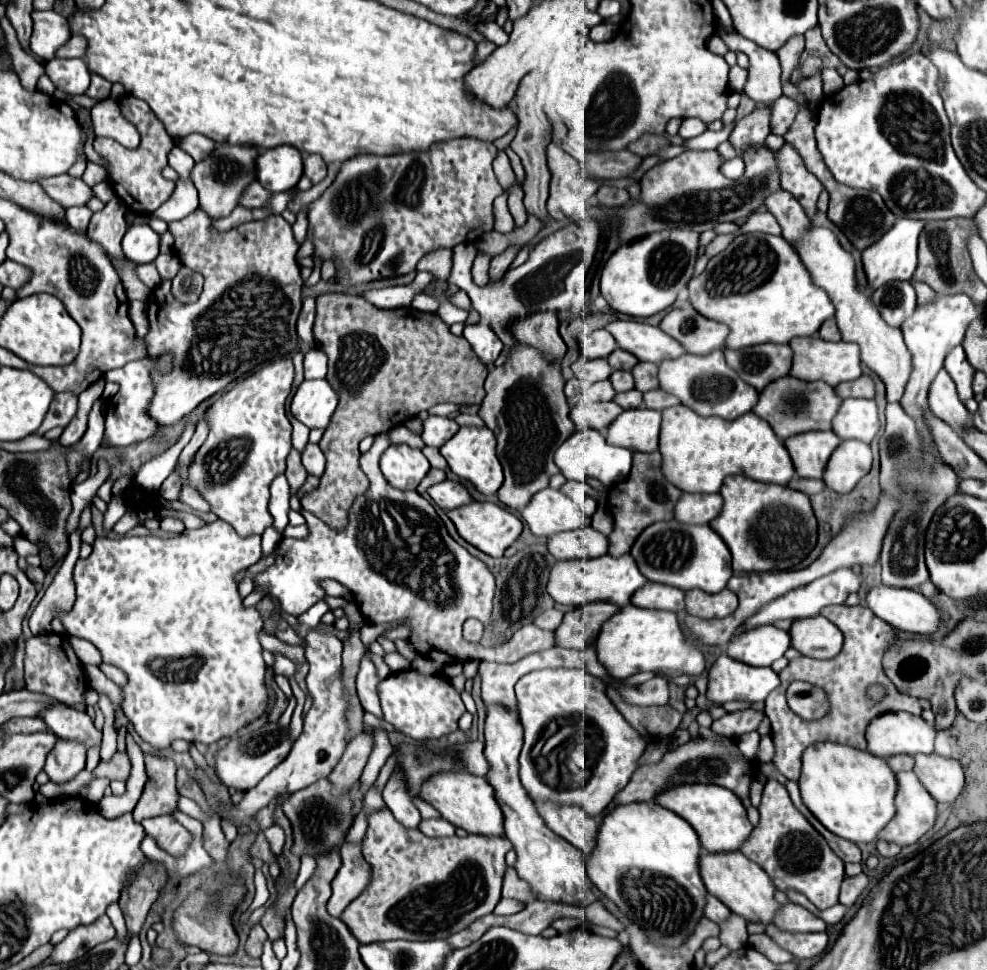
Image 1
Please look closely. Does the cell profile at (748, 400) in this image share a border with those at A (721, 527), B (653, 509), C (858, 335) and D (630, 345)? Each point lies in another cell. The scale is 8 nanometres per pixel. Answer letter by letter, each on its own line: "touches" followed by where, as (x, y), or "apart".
A: apart
B: apart
C: apart
D: touches (671, 358)

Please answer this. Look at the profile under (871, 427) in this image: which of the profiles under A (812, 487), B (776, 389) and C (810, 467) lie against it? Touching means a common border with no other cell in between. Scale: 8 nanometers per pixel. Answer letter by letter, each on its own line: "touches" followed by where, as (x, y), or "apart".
A: apart
B: touches (834, 416)
C: touches (836, 434)

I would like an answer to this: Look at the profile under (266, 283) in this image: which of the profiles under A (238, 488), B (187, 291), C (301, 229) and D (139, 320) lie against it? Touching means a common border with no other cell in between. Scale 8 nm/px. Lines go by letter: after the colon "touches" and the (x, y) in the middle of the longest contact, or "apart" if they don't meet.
A: touches (256, 367)
B: touches (201, 289)
C: touches (293, 236)
D: touches (147, 319)

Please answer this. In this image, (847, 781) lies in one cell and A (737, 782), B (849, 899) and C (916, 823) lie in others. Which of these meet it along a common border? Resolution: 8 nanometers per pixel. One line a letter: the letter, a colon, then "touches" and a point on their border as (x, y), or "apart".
A: apart
B: apart
C: touches (894, 806)

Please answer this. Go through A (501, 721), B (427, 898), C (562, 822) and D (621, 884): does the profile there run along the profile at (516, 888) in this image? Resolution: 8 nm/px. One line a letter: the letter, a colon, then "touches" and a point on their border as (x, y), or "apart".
A: touches (526, 883)
B: touches (502, 881)
C: apart
D: apart

